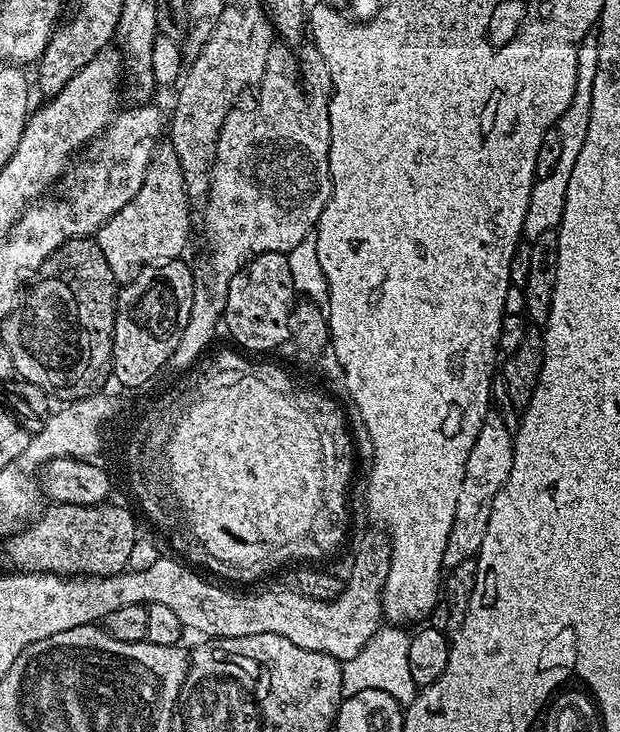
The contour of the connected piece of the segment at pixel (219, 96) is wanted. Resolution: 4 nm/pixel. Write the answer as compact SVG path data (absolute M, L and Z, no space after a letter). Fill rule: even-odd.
M244 4L215 21L212 33L196 61L187 69L180 93L176 96L176 109L170 112L170 143L182 162L184 185L188 199L200 202L208 195L208 178L212 174L212 163L216 147L226 118L237 107L236 99L248 87L259 85L268 69L272 52L274 29L266 12L259 4ZM184 84L184 85L183 85Z

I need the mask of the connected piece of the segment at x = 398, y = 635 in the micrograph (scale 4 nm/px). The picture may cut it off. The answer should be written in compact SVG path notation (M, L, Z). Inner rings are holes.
M381 626L370 638L370 642L354 654L354 658L343 661L342 690L344 696L362 694L362 690L386 690L389 698L401 706L414 702L418 686L410 675L411 635L400 626ZM405 632L405 633L404 633Z

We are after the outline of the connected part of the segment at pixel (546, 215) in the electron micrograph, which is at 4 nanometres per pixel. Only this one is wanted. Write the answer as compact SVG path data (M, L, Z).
M595 35L581 42L578 50L578 78L574 98L570 106L566 106L566 114L562 114L558 131L562 138L562 158L558 158L558 166L550 170L550 174L539 177L530 190L530 206L526 206L523 239L531 242L542 238L542 234L556 232L560 227L562 210L566 206L566 186L570 186L570 170L574 170L574 162L578 158L578 150L582 150L582 142L586 142L586 134L590 130L590 102L592 87L598 70L598 39Z

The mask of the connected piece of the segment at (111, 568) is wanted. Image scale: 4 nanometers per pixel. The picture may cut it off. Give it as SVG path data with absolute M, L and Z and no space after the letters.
M112 503L45 507L35 520L3 541L5 558L17 572L52 572L55 576L113 576L125 571L130 562L130 550L134 550L134 542L138 539L136 520L130 509Z

